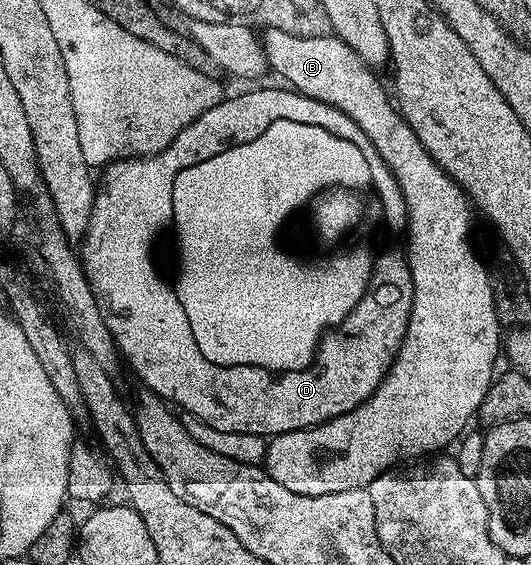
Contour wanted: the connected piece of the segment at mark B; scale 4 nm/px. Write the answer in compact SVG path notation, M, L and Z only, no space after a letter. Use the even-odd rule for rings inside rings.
M264 28L261 40L270 72L284 77L287 80L284 82L295 92L303 93L309 99L317 99L329 107L337 107L337 111L349 115L349 119L361 127L369 143L373 143L385 167L389 167L392 177L399 184L407 208L405 256L415 294L407 333L403 336L399 353L383 382L369 399L365 399L353 411L326 421L324 425L279 433L267 441L267 474L277 479L281 487L289 487L289 491L297 495L329 495L333 491L366 489L373 479L408 459L423 459L446 450L443 448L468 428L467 420L478 414L497 373L495 360L501 357L501 326L495 310L491 273L471 246L472 202L462 187L431 158L429 151L425 151L421 139L417 139L413 127L409 127L399 112L392 94L383 90L375 74L378 72L366 65L341 38L334 35L315 36Z

